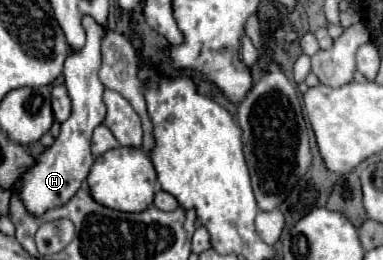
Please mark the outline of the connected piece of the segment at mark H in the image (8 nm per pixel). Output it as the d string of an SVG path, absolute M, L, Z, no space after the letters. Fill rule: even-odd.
M83 18L83 28L87 32L87 42L83 50L71 52L63 76L65 76L65 86L69 90L71 102L73 102L73 112L71 116L63 122L61 134L57 136L55 144L47 148L39 158L37 164L27 170L21 178L21 200L27 206L27 210L35 216L43 214L49 208L61 206L67 202L85 182L91 164L93 164L93 154L89 150L91 144L91 134L93 128L99 126L105 118L105 104L103 104L103 84L99 80L99 66L101 66L101 40L103 40L103 28L93 20L93 18Z

